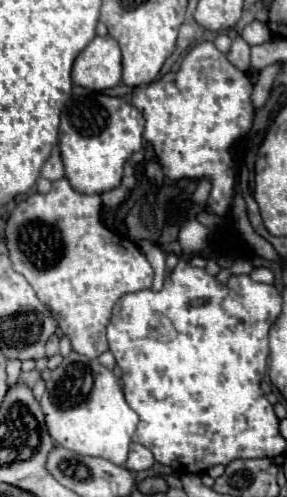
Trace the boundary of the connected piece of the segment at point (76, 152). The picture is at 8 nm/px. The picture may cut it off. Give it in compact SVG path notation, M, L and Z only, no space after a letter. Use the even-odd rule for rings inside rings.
M100 92L72 96L60 116L60 152L66 178L82 194L102 194L120 186L124 162L142 148L144 116L126 100Z

